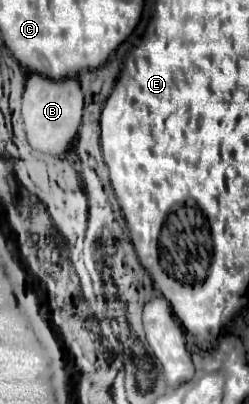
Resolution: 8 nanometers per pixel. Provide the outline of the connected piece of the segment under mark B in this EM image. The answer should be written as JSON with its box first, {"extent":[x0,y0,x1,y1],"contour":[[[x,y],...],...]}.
{"extent":[21,75,83,155],"contour":[[[29,75],[25,93],[23,93],[23,109],[21,109],[23,125],[27,141],[33,149],[45,151],[51,155],[67,153],[77,137],[77,129],[83,117],[83,93],[77,85],[77,79],[61,79],[53,81],[43,75]]]}

